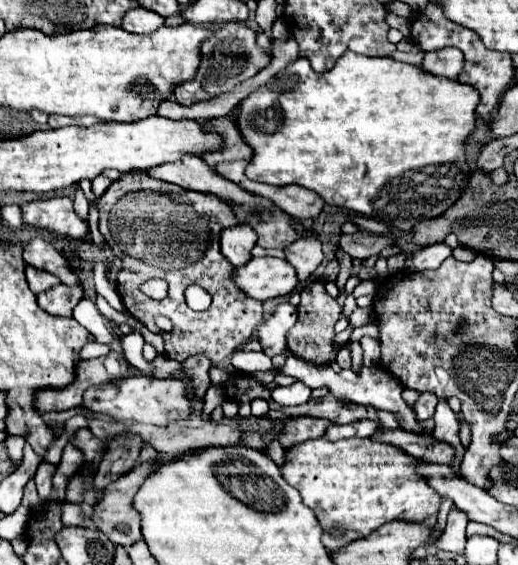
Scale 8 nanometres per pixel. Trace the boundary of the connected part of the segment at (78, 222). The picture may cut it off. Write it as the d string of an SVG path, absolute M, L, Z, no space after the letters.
M69 197L29 201L21 205L21 211L23 211L23 221L29 225L45 227L53 233L73 239L85 239L89 235L87 221L75 213L73 201Z

